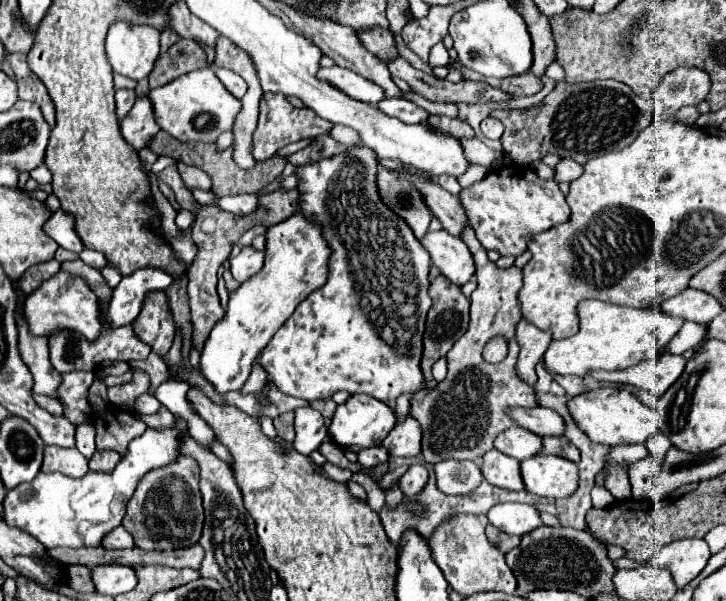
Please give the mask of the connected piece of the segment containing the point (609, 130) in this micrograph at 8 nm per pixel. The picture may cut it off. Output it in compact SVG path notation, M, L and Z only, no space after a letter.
M561 80L541 104L527 110L493 110L491 116L503 122L504 133L500 141L513 164L527 166L547 154L585 164L593 158L593 152L595 156L603 156L629 146L637 134L651 124L653 102L639 98L629 86L617 80L581 84L567 84Z

